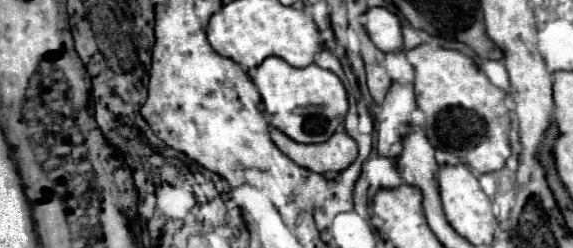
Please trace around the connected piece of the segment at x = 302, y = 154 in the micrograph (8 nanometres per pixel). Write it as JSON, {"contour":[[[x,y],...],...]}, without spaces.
{"contour":[[[272,129],[270,135],[284,155],[288,155],[296,165],[314,173],[340,173],[358,157],[358,145],[354,139],[350,139],[350,135],[346,135],[344,129],[338,129],[326,143],[318,145],[294,143],[278,129]]]}

